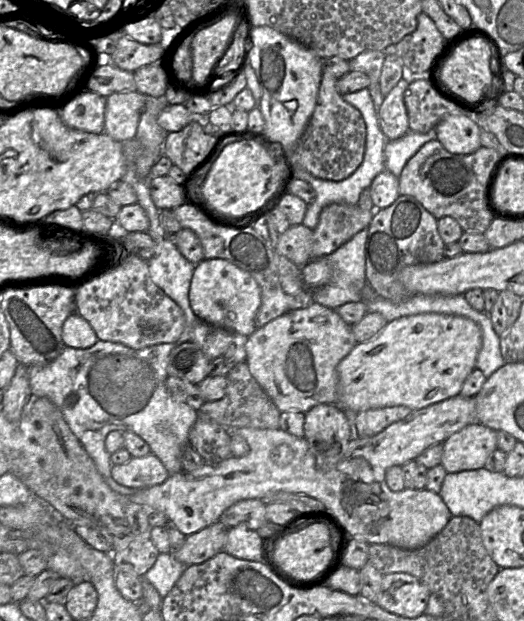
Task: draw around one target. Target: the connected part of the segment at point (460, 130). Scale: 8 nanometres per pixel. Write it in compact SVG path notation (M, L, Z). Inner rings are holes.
M447 115L435 126L436 138L452 154L471 154L482 145L481 128L470 115Z

